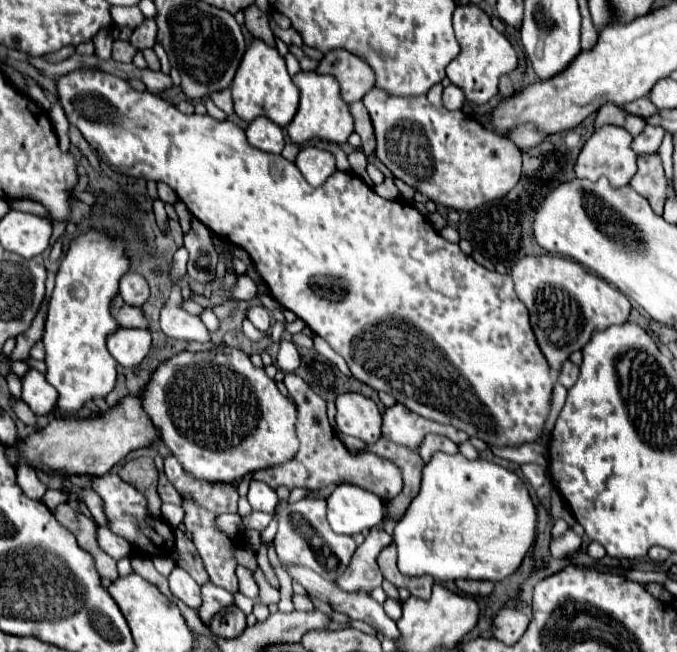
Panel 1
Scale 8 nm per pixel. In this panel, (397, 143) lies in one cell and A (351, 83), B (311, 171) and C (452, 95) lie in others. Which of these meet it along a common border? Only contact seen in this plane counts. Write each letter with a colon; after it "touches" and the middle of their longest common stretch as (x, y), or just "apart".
A: touches (367, 92)
B: apart
C: touches (445, 106)

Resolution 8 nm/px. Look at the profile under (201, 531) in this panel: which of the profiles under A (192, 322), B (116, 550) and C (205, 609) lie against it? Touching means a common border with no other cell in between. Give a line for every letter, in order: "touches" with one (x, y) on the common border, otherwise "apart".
A: apart
B: apart
C: touches (220, 586)

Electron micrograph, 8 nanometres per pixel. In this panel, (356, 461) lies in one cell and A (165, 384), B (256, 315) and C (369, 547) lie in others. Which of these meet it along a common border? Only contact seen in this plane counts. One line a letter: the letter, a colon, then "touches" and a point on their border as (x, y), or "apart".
A: touches (297, 449)
B: apart
C: apart

